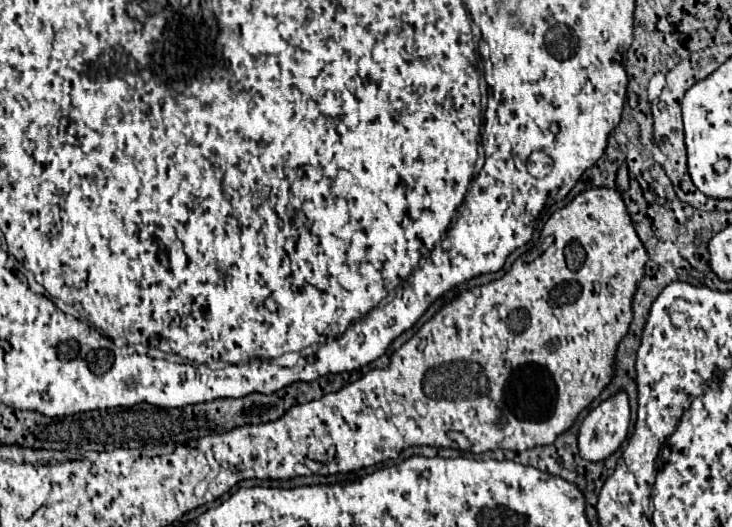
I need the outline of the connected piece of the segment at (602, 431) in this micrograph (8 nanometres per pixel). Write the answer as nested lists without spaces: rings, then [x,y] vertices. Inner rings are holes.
[[[618,392],[592,408],[578,432],[579,454],[588,460],[606,460],[620,448],[630,426],[628,394]]]

